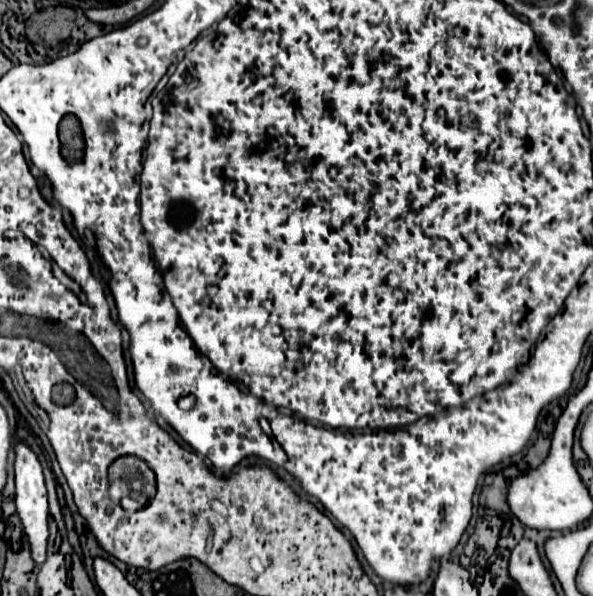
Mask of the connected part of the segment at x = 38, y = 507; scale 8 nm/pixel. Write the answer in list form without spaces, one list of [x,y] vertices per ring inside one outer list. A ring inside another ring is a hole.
[[[16,441],[16,511],[24,525],[24,533],[30,541],[32,559],[36,565],[42,565],[46,561],[46,549],[48,549],[48,495],[44,485],[44,475],[38,457],[30,451],[30,447],[22,441]]]

